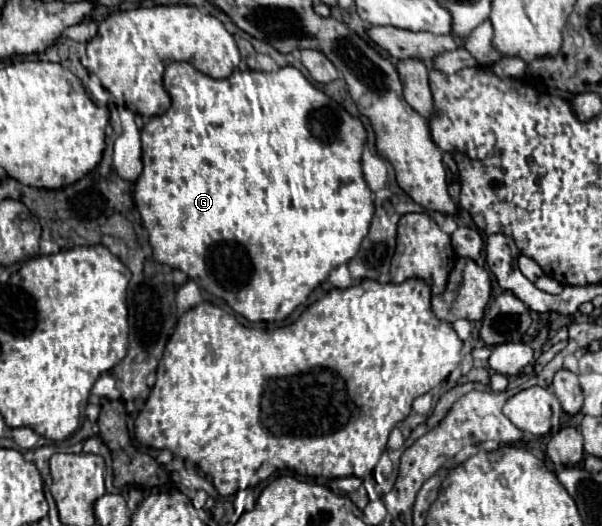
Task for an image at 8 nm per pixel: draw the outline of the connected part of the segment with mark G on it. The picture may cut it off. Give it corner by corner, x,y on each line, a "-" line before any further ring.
170,63
164,69
164,89
168,91
172,105
164,115
152,117
142,129
142,163
144,171
134,183
134,203
142,215
144,227
154,249
154,261
166,263
172,269
184,271
208,293
224,299
236,313
248,321
282,321
298,305
302,305
312,289
326,281
328,273
342,263
348,263
360,249
362,239
368,235
368,227
374,215
372,191
362,177
362,149
366,141
364,125
344,111
336,101
326,97
314,87
298,69
282,67
276,73
240,71
236,69
230,79
212,79
196,71
190,63

